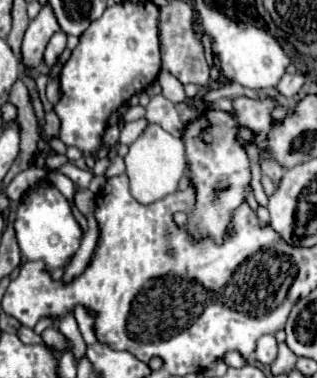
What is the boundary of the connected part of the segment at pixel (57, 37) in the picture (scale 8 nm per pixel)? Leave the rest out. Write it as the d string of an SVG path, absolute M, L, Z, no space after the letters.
M57 31L53 37L51 37L51 41L49 41L49 45L47 45L47 49L45 49L45 65L51 69L55 63L57 63L57 59L59 59L59 55L65 51L65 47L67 47L67 35L63 33L63 31Z

